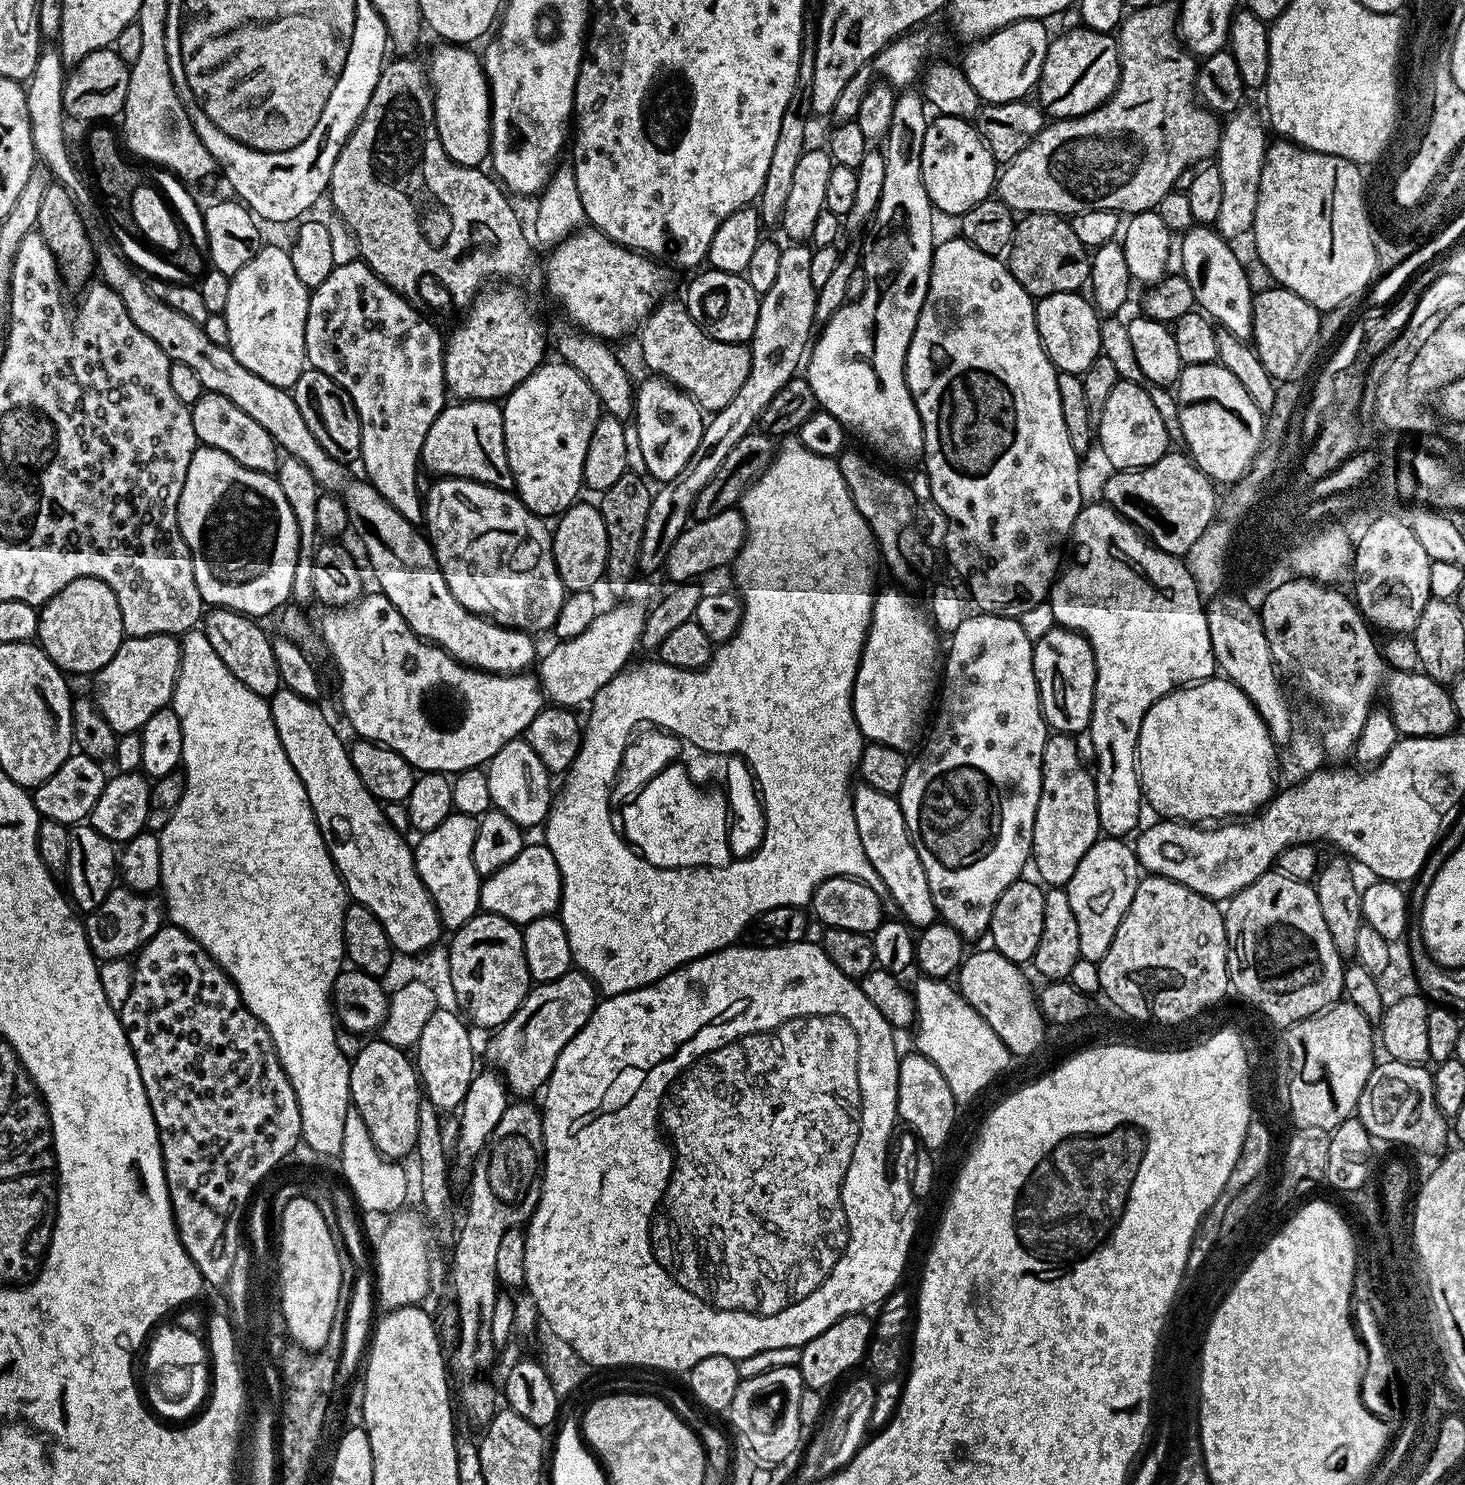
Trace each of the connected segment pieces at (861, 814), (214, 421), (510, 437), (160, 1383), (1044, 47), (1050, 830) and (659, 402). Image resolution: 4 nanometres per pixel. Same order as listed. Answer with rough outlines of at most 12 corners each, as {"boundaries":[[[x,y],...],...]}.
{"boundaries":[[[860,782],[854,822],[875,879],[913,929],[937,923],[896,796]],[[203,392],[194,434],[255,472],[275,473],[274,438],[230,398]],[[545,362],[503,397],[515,495],[577,503],[600,399]],[[218,1358],[162,1364],[134,1390],[153,1424],[192,1422],[218,1402]],[[1016,20],[962,59],[981,101],[1023,100],[1040,83],[1050,33]],[[1068,734],[1042,750],[1030,864],[1068,885],[1102,836],[1096,782]],[[663,378],[634,392],[643,471],[682,473],[702,439],[700,405]]]}

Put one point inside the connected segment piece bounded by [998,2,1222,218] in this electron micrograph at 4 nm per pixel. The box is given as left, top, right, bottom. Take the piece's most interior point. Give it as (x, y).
(1125, 156)

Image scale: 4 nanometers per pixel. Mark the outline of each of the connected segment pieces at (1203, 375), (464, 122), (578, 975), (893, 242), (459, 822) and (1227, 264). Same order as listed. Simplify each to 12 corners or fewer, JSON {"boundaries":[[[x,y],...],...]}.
{"boundaries":[[[1219,364],[1181,367],[1176,420],[1209,480],[1242,478],[1266,416]],[[471,47],[426,64],[438,138],[467,168],[489,159],[492,96]],[[579,970],[529,987],[495,1029],[513,1097],[547,1085],[586,1026],[595,984]],[[897,95],[866,288],[806,360],[817,405],[923,457],[905,358],[929,288],[930,116]],[[447,816],[415,841],[445,929],[481,911],[477,821]],[[1215,227],[1179,237],[1195,307],[1252,338],[1245,261]]]}

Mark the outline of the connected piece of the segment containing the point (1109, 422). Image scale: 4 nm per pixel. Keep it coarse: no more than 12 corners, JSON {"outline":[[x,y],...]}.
{"outline":[[1117,380],[1098,418],[1098,448],[1116,470],[1170,448],[1149,389]]}

